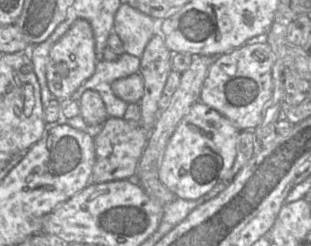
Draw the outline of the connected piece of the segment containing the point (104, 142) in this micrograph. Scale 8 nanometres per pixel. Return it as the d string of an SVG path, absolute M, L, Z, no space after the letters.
M107 118L102 129L94 138L95 163L93 165L90 184L135 179L136 169L147 144L151 129L139 122L128 122L122 118Z

